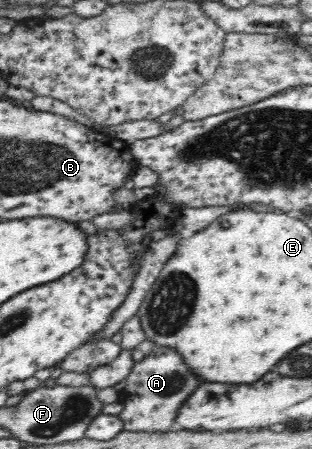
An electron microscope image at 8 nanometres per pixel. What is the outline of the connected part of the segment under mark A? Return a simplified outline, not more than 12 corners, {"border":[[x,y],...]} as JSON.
{"border":[[168,347],[134,364],[119,418],[168,431],[198,381]]}

